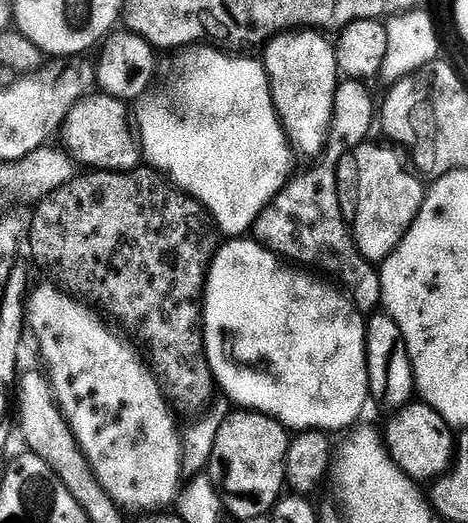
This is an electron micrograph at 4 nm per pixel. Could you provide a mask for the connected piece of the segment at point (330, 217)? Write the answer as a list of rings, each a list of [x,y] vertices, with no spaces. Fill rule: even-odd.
[[[335,147],[320,150],[316,154],[317,159],[309,167],[292,176],[291,180],[299,185],[299,189],[305,189],[307,199],[315,203],[317,217],[315,217],[315,221],[301,225],[301,231],[297,227],[297,233],[293,239],[297,243],[297,253],[288,253],[284,260],[289,263],[296,263],[301,267],[312,267],[314,270],[322,269],[322,271],[317,271],[322,274],[330,273],[330,275],[325,274],[330,278],[338,277],[338,279],[333,279],[344,286],[358,310],[366,311],[365,309],[369,309],[368,311],[373,311],[378,308],[381,302],[381,274],[375,268],[374,262],[368,261],[358,251],[357,243],[353,240],[351,227],[341,227],[341,224],[347,220],[347,213],[341,210],[341,197],[337,183],[339,153],[332,148]]]

